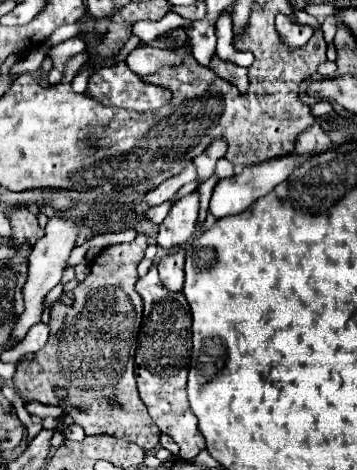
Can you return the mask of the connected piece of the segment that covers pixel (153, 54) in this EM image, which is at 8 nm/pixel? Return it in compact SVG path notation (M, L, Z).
M187 42L187 46L177 48L177 50L161 50L161 48L153 48L153 46L137 46L129 58L127 58L127 66L137 72L139 76L147 76L157 72L163 64L173 64L179 66L183 62L183 58L189 54L191 44Z

